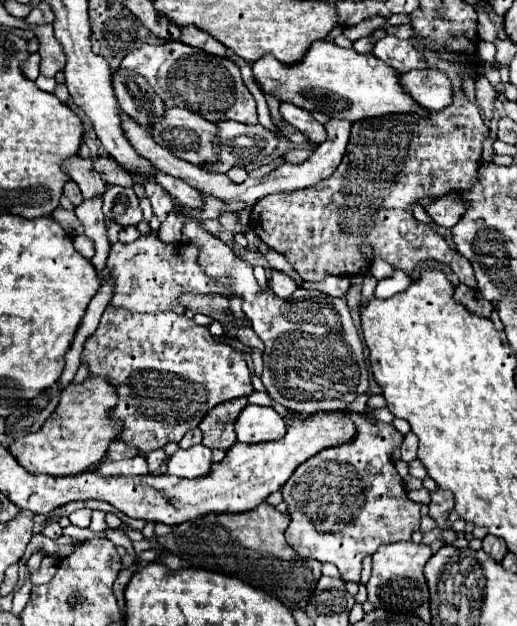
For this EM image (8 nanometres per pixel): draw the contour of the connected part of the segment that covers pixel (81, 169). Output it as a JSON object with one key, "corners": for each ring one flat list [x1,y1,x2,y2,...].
{"corners":[[78,155,66,159,66,161,64,161,64,173,68,175,70,181,74,181,74,183,80,187,84,199,102,195,102,191,106,189,106,183,104,183,102,177,94,171,90,159,82,159,82,157,78,157]]}

